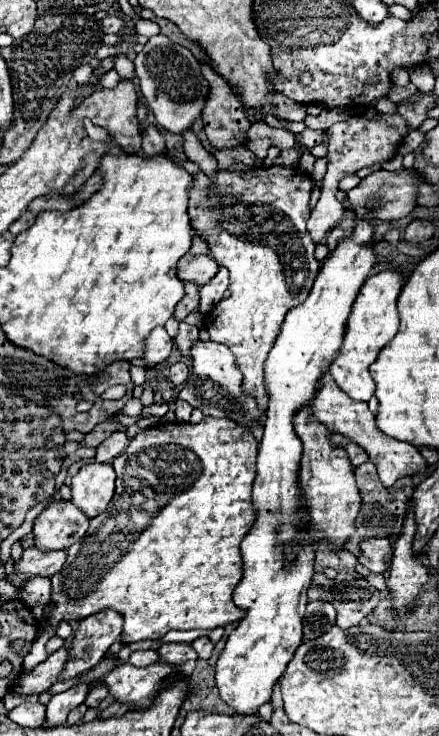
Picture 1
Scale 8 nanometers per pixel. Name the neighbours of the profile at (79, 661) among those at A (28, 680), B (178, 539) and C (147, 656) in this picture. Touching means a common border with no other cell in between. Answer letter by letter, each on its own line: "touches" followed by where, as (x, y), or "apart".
A: touches (64, 665)
B: touches (103, 610)
C: apart

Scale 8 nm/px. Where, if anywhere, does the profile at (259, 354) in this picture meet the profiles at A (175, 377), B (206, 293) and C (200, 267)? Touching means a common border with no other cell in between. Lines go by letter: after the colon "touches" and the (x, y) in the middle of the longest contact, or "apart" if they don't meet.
A: apart
B: touches (228, 275)
C: touches (214, 259)

